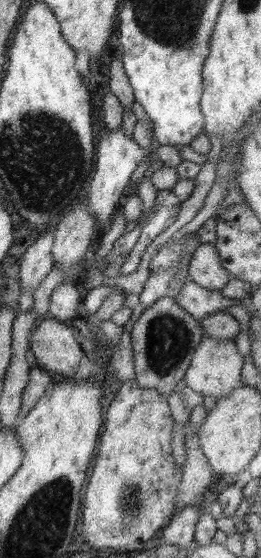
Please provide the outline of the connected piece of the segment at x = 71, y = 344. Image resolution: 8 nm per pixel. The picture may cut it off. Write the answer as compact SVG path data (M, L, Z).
M46 316L38 320L30 334L30 354L38 363L46 370L73 378L85 352L74 338L70 325Z

